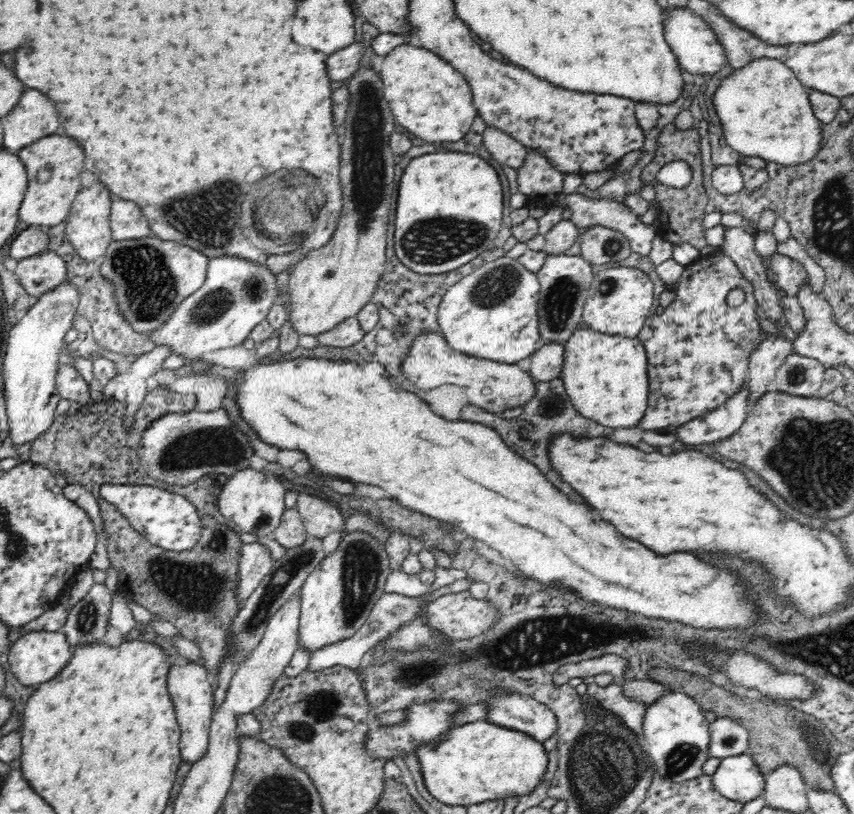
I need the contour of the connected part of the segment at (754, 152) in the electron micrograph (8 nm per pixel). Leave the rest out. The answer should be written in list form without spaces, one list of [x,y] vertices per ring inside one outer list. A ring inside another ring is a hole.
[[[756,58],[738,70],[732,69],[732,74],[715,90],[711,105],[716,109],[726,142],[742,156],[757,157],[780,166],[796,166],[814,160],[822,148],[822,122],[814,115],[809,89],[778,58]]]

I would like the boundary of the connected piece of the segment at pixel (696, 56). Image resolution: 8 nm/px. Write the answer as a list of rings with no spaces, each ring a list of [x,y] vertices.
[[[664,6],[664,11],[666,11],[664,39],[676,53],[680,68],[690,74],[712,76],[712,74],[720,72],[726,66],[726,53],[724,53],[722,45],[718,42],[716,33],[703,17],[698,16],[688,7],[671,8]]]

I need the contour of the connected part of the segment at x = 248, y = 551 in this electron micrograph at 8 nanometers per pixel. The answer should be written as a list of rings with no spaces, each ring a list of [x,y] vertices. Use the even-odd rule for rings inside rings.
[[[258,542],[244,543],[239,560],[237,601],[246,602],[246,598],[260,586],[266,574],[272,568],[270,549]]]

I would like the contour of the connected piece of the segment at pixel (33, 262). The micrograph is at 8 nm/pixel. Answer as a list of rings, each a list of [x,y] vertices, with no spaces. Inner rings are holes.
[[[54,251],[23,258],[17,261],[13,268],[28,295],[37,298],[67,279],[65,260]]]

